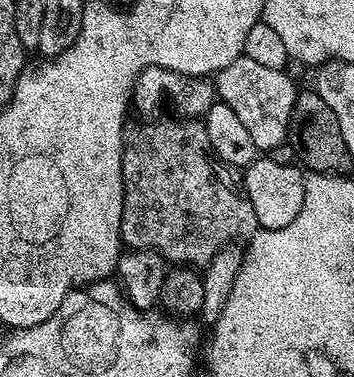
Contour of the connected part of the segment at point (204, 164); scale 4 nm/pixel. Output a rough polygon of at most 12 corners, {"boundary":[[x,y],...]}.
{"boundary":[[199,119],[123,143],[128,250],[206,267],[259,228]]}

